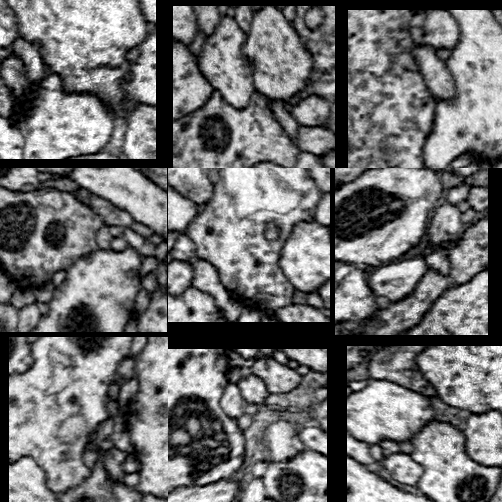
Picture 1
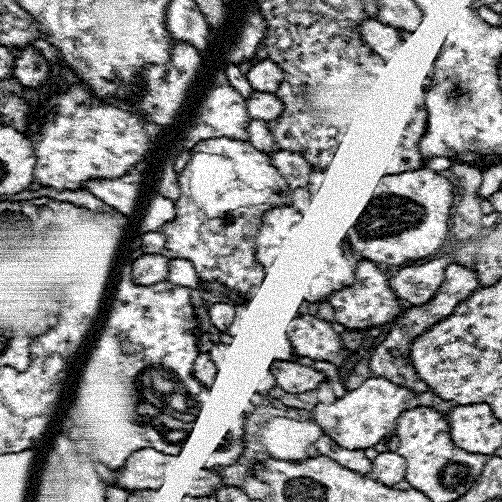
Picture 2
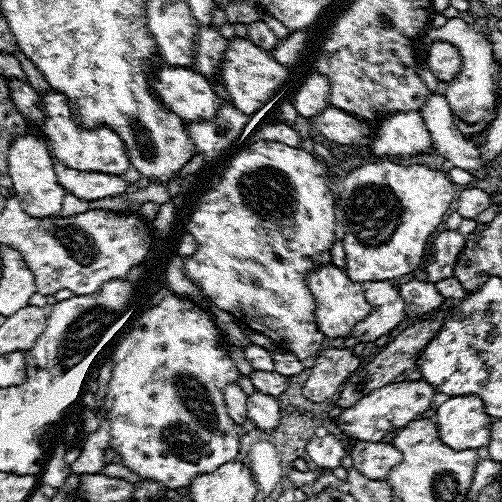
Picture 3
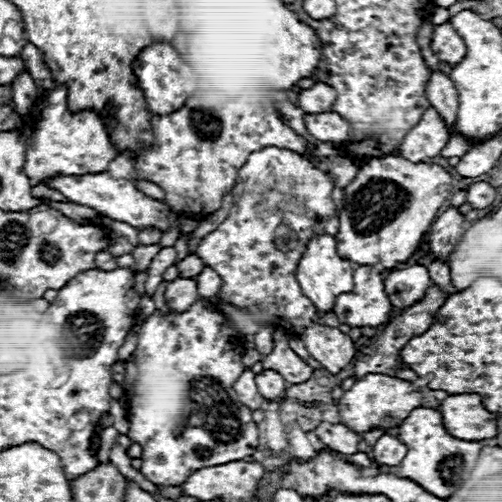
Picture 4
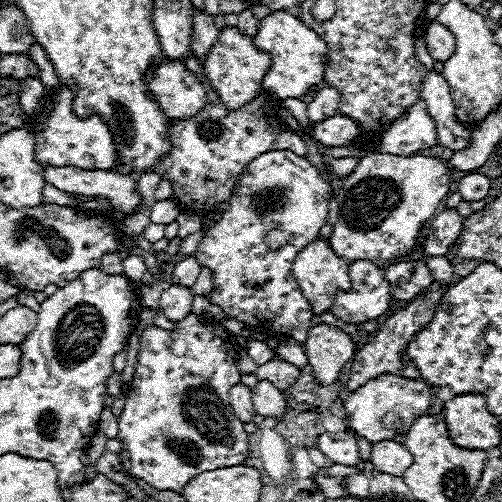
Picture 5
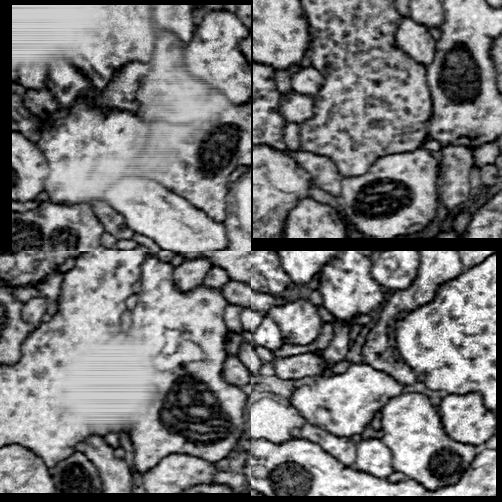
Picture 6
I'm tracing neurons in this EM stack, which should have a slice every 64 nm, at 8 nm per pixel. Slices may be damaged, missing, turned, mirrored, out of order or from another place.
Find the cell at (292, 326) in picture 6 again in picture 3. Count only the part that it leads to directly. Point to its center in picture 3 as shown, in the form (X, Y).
(333, 367)

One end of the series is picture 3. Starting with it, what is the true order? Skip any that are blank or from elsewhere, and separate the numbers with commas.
3, 5, 4, 1, 2, 6

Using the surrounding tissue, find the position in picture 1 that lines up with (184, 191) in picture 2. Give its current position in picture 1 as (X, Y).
(214, 196)

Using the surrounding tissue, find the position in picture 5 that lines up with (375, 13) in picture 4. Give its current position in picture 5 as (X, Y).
(371, 10)

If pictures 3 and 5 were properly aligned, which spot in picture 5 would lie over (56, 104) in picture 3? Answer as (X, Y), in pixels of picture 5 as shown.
(61, 104)

